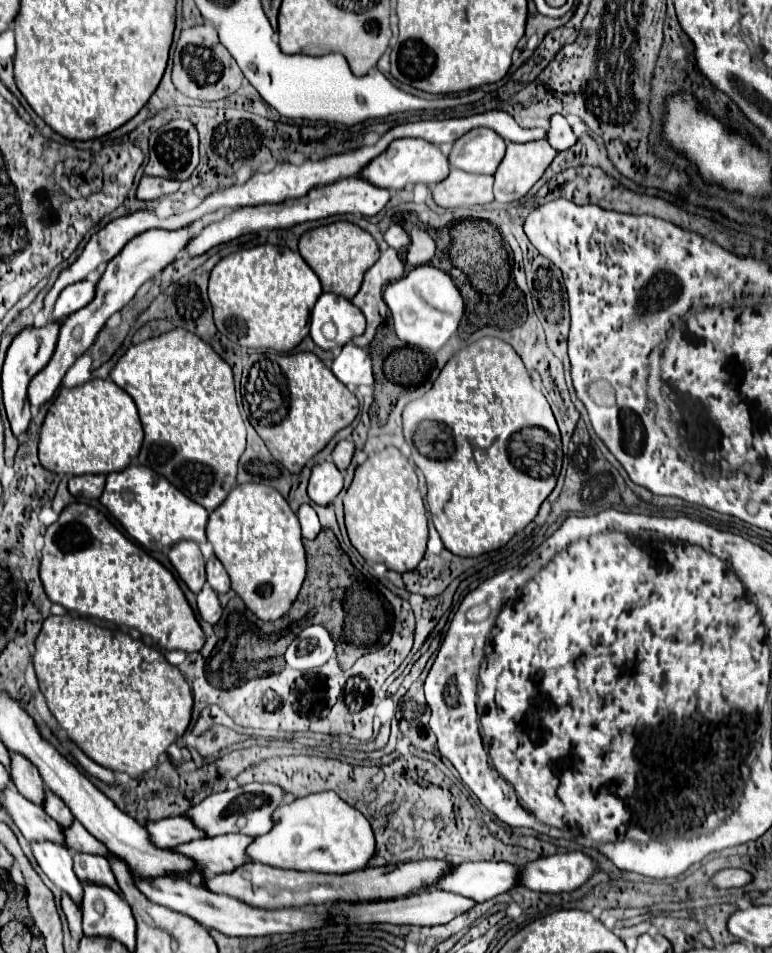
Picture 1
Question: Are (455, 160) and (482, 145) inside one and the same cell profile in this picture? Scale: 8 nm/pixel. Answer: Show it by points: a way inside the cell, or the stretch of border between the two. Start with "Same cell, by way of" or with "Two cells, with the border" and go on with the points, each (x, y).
Same cell, by way of (471, 159)

